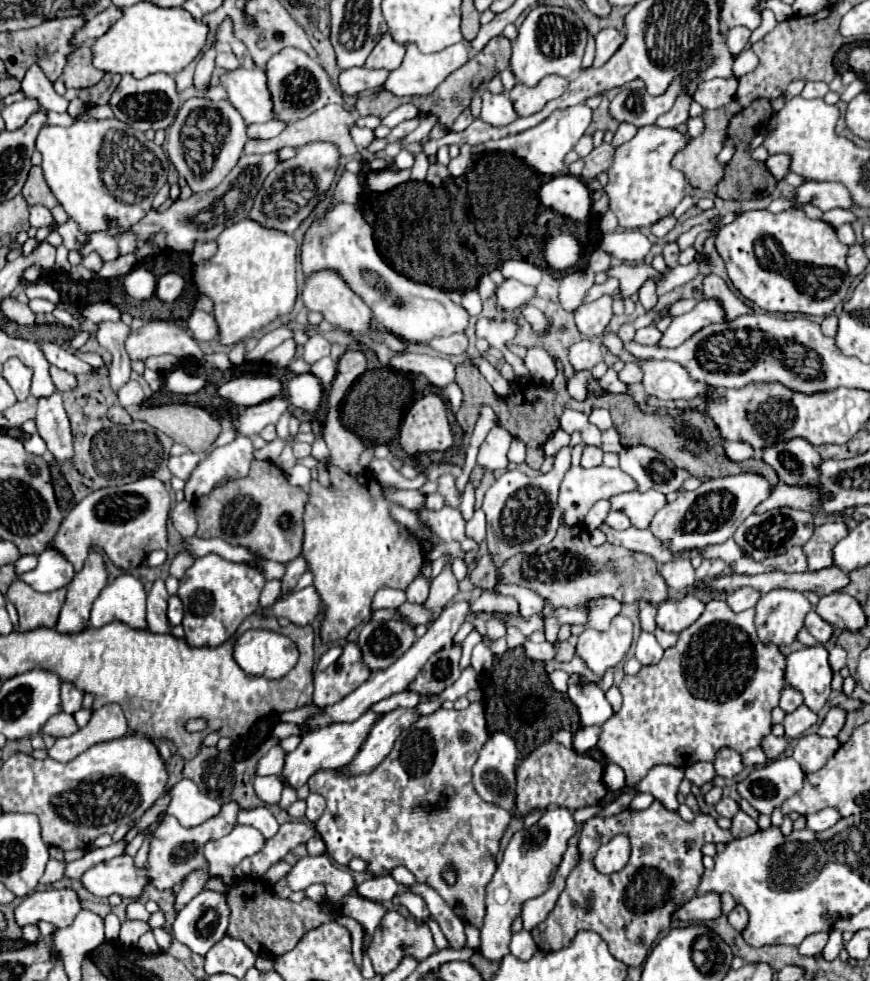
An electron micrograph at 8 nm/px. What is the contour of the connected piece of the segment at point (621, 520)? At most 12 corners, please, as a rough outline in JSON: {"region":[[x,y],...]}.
{"region":[[610,512],[606,524],[614,530],[630,528],[628,518],[620,512]]}

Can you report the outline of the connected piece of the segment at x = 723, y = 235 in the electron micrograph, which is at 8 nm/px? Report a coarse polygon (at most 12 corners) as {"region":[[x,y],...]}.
{"region":[[744,210],[714,234],[740,294],[830,316],[848,246],[800,210]]}

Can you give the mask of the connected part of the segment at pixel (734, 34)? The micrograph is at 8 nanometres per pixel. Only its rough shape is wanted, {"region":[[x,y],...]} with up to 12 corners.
{"region":[[736,26],[728,32],[726,44],[732,56],[748,46],[752,30]]}

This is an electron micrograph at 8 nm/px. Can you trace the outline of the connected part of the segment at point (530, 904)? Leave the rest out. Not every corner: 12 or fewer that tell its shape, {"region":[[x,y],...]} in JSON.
{"region":[[572,838],[550,888],[522,904],[524,930],[534,930],[552,912],[566,876],[578,862]]}

